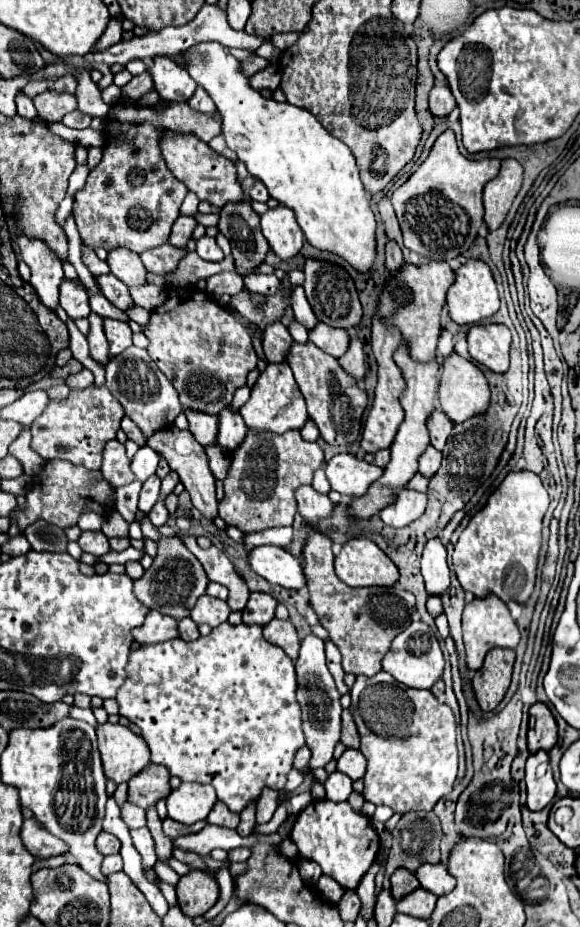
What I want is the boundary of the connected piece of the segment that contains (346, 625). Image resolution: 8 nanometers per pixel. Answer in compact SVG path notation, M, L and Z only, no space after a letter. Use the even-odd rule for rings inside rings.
M311 532L303 556L305 556L305 574L309 578L307 588L311 596L311 608L319 616L321 626L329 632L333 644L343 654L343 670L355 676L373 676L381 670L381 660L387 654L391 640L411 624L411 596L409 612L407 600L397 596L393 588L351 588L343 584L333 570L333 542L321 534Z

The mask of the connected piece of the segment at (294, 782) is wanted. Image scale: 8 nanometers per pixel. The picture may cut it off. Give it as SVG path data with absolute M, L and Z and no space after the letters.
M307 634L301 640L301 656L295 660L295 672L297 672L297 682L299 682L299 690L297 690L297 702L301 706L301 718L303 718L303 734L305 734L305 744L311 750L311 760L307 770L291 770L285 788L279 792L279 804L287 802L289 794L303 782L303 778L324 767L332 758L335 746L339 742L339 734L341 734L341 702L339 702L339 692L335 688L333 676L327 666L325 666L325 642L321 638L317 638L315 634Z

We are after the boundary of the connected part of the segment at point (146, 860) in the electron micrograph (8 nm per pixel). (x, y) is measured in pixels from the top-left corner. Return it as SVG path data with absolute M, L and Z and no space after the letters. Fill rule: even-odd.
M139 828L139 830L131 830L131 838L133 838L133 844L137 848L137 852L141 854L143 858L143 868L151 868L157 860L155 856L155 848L153 848L153 838L149 834L147 828Z

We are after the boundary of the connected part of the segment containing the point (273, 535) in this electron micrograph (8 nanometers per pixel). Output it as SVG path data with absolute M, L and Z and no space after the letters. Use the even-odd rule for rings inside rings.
M269 528L269 530L259 530L243 536L243 544L247 548L255 548L261 544L273 544L273 546L287 546L293 540L293 528Z

